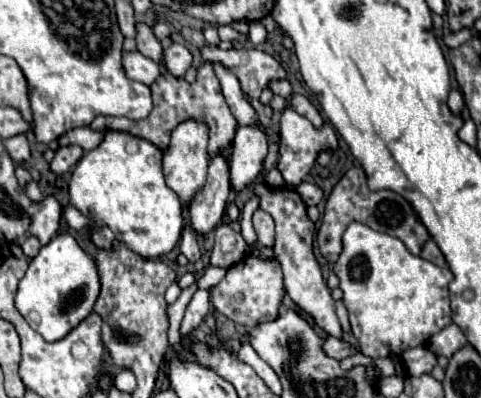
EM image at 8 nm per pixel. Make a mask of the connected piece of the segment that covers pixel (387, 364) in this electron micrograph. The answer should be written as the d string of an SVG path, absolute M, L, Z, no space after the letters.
M385 357L385 358L378 358L374 359L374 362L376 363L376 366L380 369L381 376L382 377L388 377L395 375L395 365L391 358Z

